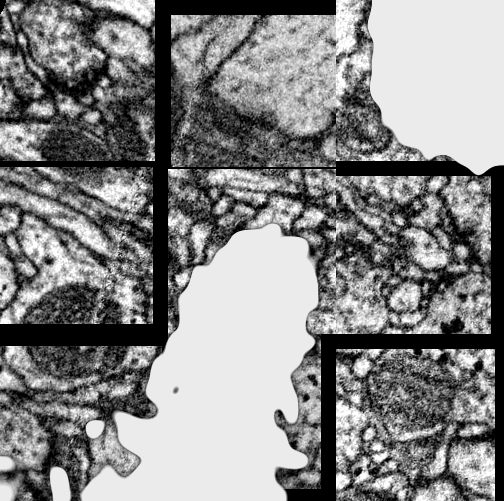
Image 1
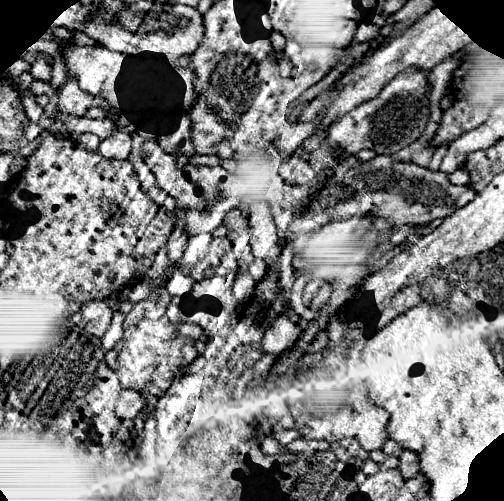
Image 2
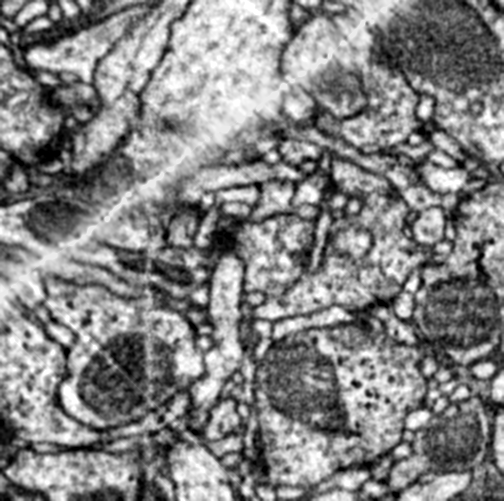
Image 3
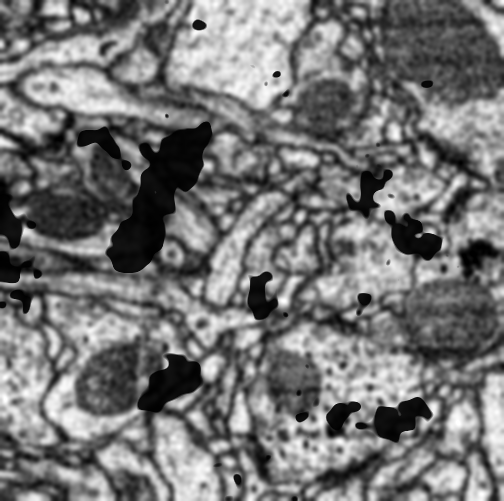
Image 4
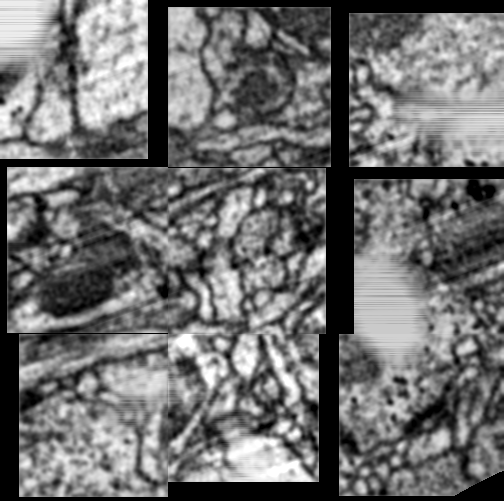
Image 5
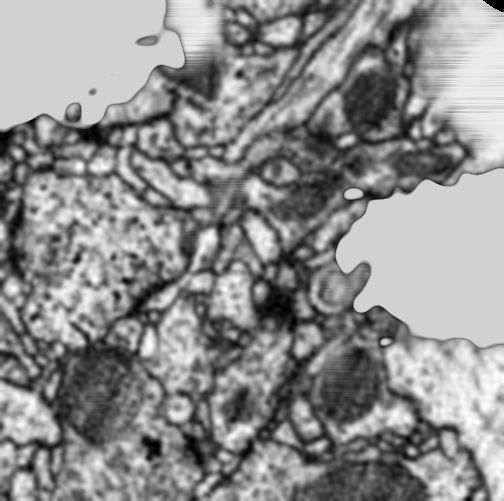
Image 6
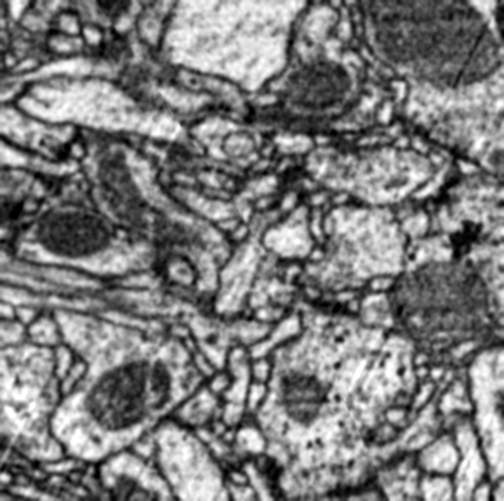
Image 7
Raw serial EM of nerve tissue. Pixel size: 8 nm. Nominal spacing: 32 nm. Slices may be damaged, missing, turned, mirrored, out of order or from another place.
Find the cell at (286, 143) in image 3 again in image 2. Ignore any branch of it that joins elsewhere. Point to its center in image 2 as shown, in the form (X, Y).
(282, 333)

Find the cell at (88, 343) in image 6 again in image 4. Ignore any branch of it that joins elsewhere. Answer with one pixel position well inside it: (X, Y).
(343, 393)

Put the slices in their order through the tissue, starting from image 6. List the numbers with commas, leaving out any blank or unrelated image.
6, 2, 7, 4, 5, 1, 3

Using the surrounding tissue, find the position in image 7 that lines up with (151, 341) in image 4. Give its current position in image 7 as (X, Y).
(160, 357)

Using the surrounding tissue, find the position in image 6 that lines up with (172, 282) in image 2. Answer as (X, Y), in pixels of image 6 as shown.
(191, 280)

